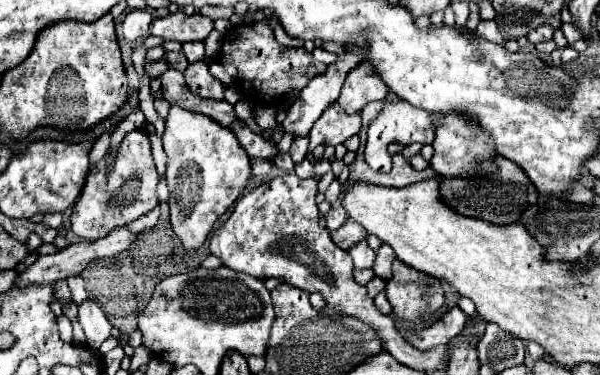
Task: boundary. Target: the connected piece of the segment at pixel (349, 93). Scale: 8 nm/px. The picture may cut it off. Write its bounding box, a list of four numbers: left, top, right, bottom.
[337,62,389,114]

